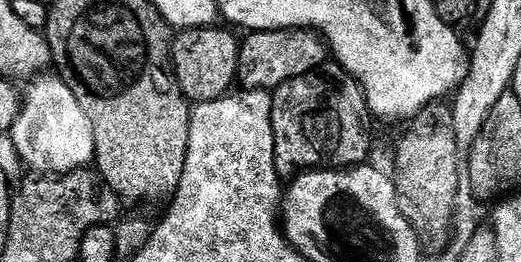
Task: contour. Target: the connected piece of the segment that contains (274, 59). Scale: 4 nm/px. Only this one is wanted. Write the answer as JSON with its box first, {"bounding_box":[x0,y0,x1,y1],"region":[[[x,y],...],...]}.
{"bounding_box":[240,28,330,91],"region":[[[311,28],[298,30],[258,30],[247,35],[240,42],[241,83],[250,90],[275,91],[277,86],[286,84],[298,76],[313,74],[321,69],[330,58],[330,47],[317,31]]]}

